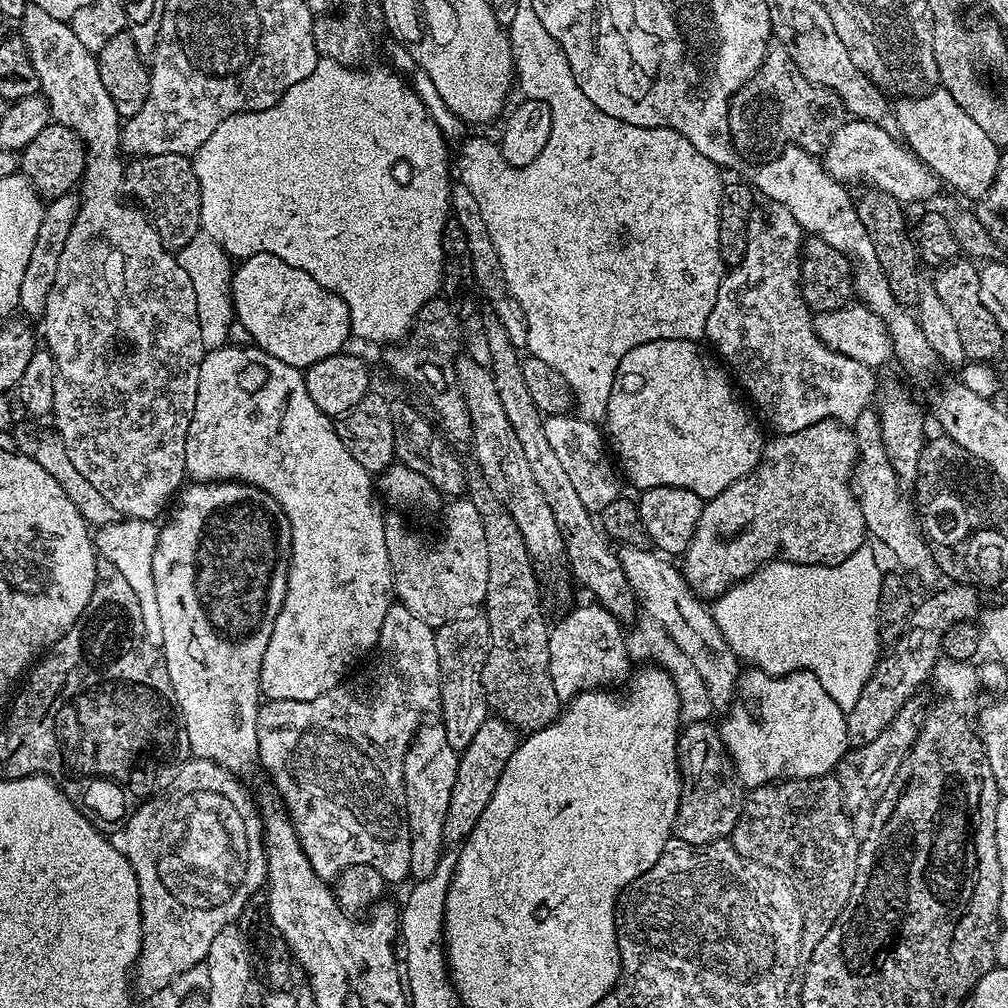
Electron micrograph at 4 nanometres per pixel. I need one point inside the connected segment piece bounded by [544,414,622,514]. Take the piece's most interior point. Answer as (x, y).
(579, 446)

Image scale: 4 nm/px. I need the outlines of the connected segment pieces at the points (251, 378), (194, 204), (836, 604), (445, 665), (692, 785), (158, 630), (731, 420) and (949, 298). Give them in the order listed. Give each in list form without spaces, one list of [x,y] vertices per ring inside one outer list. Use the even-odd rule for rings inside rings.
[[[225,346],[205,351],[204,361],[198,370],[198,394],[194,402],[194,414],[190,418],[190,430],[186,434],[184,471],[196,482],[234,480],[241,484],[253,484],[255,488],[268,492],[270,498],[274,498],[274,502],[278,502],[278,506],[282,506],[282,510],[290,522],[292,553],[288,563],[286,598],[282,602],[282,610],[278,610],[278,618],[274,622],[274,630],[270,634],[270,646],[266,646],[266,654],[262,654],[260,695],[265,701],[310,702],[314,698],[322,698],[322,694],[337,688],[345,677],[375,649],[378,634],[382,630],[382,618],[386,618],[388,608],[394,602],[392,567],[390,558],[386,554],[386,534],[384,533],[386,516],[385,513],[380,513],[381,501],[374,491],[373,477],[362,466],[358,466],[358,462],[354,462],[350,450],[346,450],[346,446],[342,446],[342,438],[338,438],[333,417],[322,414],[322,410],[318,410],[318,406],[314,406],[310,394],[306,391],[304,372],[294,366],[286,366],[286,362],[278,362],[278,358],[266,354],[261,348],[255,346]]]
[[[182,154],[137,156],[127,161],[123,191],[148,213],[156,232],[170,250],[178,250],[200,233],[200,183],[195,163]]]
[[[870,548],[854,550],[840,564],[791,564],[779,559],[733,584],[711,605],[714,622],[732,653],[745,665],[771,672],[776,678],[789,672],[813,672],[822,682],[824,694],[838,702],[841,713],[854,710],[854,702],[858,702],[858,694],[862,694],[882,652],[876,628],[880,615],[878,590],[885,573]]]
[[[465,614],[435,629],[434,646],[438,646],[440,671],[439,719],[444,725],[446,742],[457,750],[470,746],[478,726],[487,720],[490,709],[484,696],[480,675],[490,646],[490,628],[484,614]],[[478,615],[478,616],[476,616]]]
[[[708,720],[685,723],[678,733],[676,757],[680,763],[680,801],[675,839],[709,844],[731,837],[742,814],[746,789],[736,777],[736,767],[722,742],[719,727]]]
[[[119,518],[94,532],[96,551],[103,559],[114,562],[122,578],[133,588],[141,607],[143,626],[146,636],[154,646],[162,649],[163,627],[159,615],[158,598],[154,591],[154,550],[160,537],[160,528],[156,520],[130,520]]]
[[[655,340],[634,346],[634,350],[618,362],[602,424],[611,455],[623,479],[627,483],[629,480],[636,490],[670,486],[690,490],[704,501],[713,500],[758,466],[766,443],[766,436],[760,433],[761,425],[749,405],[736,397],[737,389],[729,373],[700,346],[694,340]]]
[[[957,258],[943,266],[937,267],[936,281],[931,281],[930,286],[935,289],[938,298],[950,309],[958,335],[962,338],[962,350],[969,361],[996,362],[1004,352],[1006,334],[994,322],[990,310],[982,306],[982,298],[978,294],[978,278],[980,269],[971,259]]]

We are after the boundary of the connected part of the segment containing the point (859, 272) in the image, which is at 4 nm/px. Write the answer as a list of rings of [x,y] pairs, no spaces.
[[[789,146],[761,164],[764,165],[757,170],[754,179],[755,191],[765,201],[786,206],[808,236],[822,238],[822,242],[834,246],[834,250],[852,261],[855,295],[859,303],[865,304],[887,326],[895,363],[900,363],[908,372],[930,371],[938,357],[930,342],[926,342],[926,334],[922,334],[915,315],[896,301],[897,293],[890,282],[886,282],[878,254],[874,254],[874,242],[870,242],[870,234],[866,234],[866,226],[862,226],[862,218],[858,218],[853,193],[848,193],[841,181],[832,179],[813,153],[799,146]]]

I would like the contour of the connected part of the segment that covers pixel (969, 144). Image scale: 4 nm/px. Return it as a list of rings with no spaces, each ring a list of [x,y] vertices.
[[[937,87],[931,92],[925,92],[923,96],[897,99],[894,115],[903,143],[935,174],[937,181],[944,183],[945,180],[954,191],[964,196],[979,198],[988,193],[1000,169],[1001,149],[986,134],[986,130],[982,130],[982,126],[978,126],[978,122],[974,122],[974,118],[970,118],[970,114],[966,114],[966,110],[962,110],[954,98],[950,98],[946,89]]]

